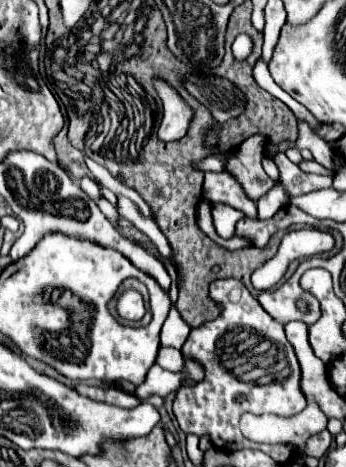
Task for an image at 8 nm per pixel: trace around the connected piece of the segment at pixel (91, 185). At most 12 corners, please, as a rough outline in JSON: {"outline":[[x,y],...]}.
{"outline":[[81,178],[79,186],[85,190],[87,196],[99,200],[103,194],[99,186],[89,180]]}

